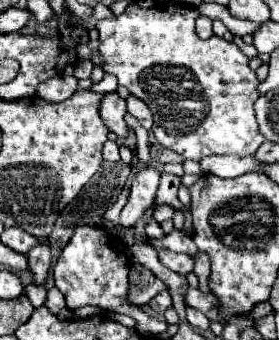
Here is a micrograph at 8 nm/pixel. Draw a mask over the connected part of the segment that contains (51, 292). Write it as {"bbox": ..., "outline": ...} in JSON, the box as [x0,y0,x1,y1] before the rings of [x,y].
{"bbox":[44,287,66,315],"outline":[[[52,287],[52,289],[48,289],[48,295],[46,295],[46,303],[44,303],[54,315],[58,315],[60,313],[60,309],[64,309],[66,307],[66,303],[64,303],[64,295],[56,289],[56,287]]]}

